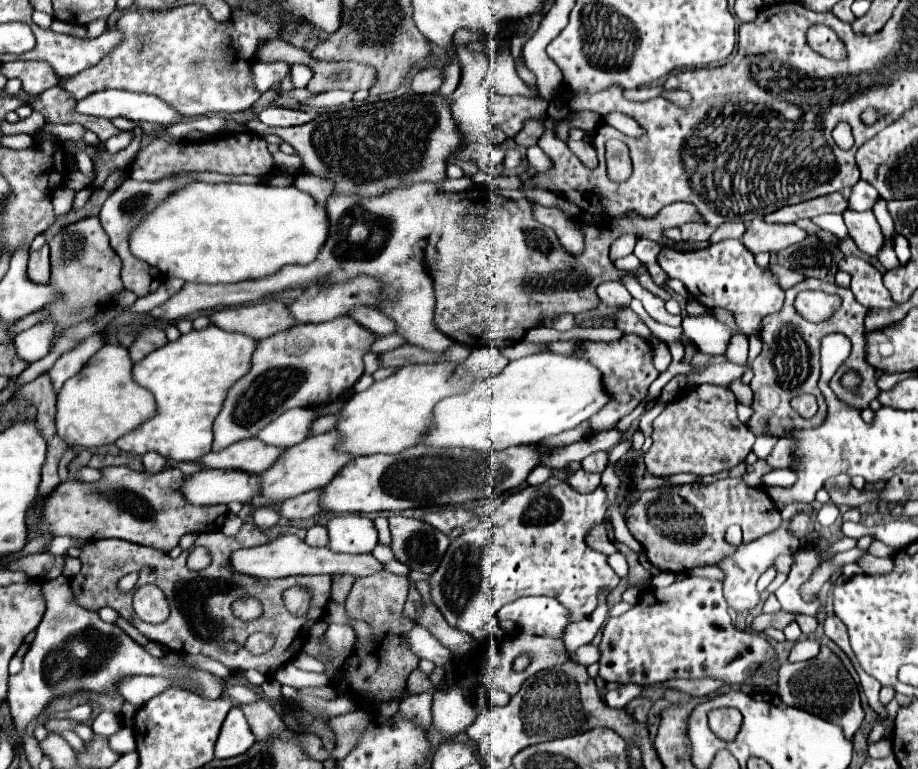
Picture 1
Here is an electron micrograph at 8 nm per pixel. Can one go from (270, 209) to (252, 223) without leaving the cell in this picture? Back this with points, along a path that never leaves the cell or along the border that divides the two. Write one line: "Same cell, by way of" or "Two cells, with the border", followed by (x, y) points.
Same cell, by way of (261, 218)

